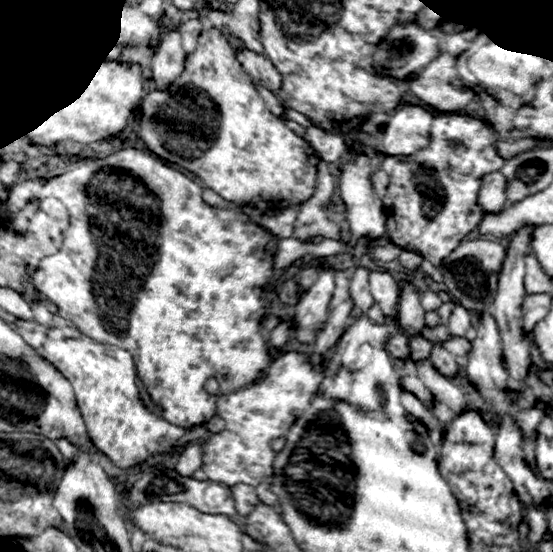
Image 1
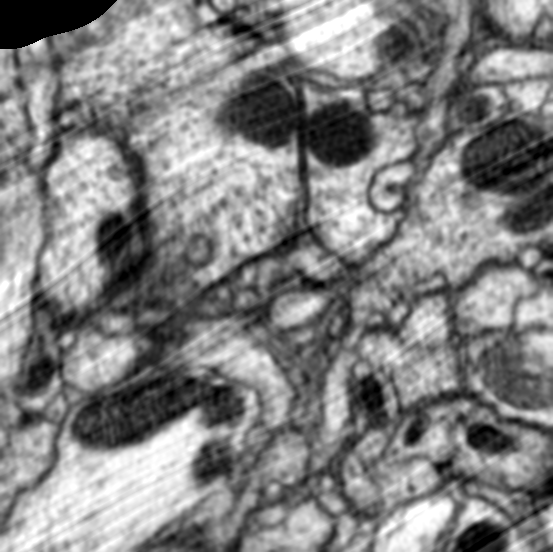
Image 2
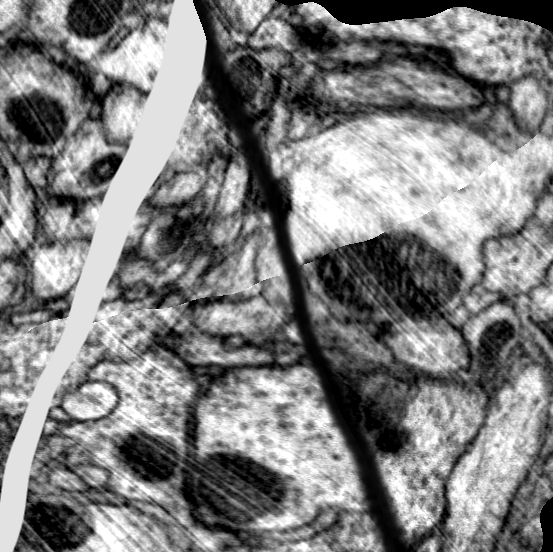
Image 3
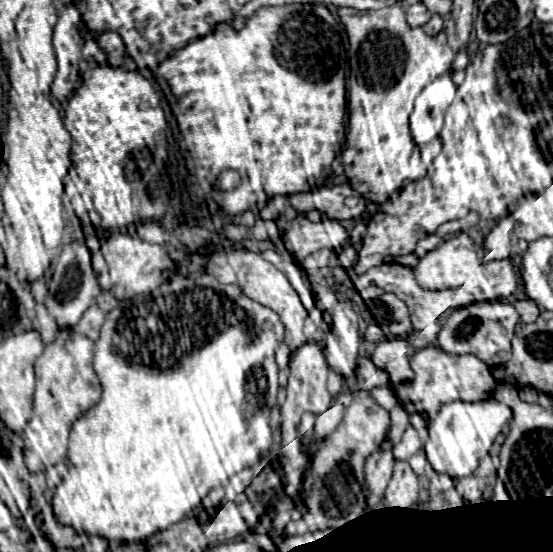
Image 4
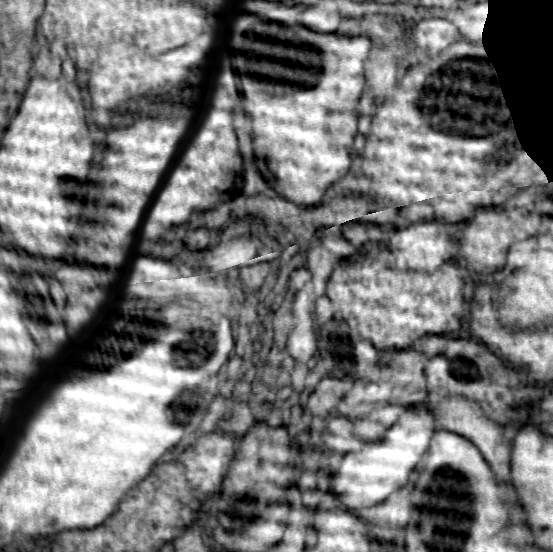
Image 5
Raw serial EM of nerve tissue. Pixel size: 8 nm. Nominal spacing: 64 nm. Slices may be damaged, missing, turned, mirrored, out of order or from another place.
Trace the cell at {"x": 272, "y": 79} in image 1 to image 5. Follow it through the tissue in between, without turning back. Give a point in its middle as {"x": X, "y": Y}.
{"x": 381, "y": 68}

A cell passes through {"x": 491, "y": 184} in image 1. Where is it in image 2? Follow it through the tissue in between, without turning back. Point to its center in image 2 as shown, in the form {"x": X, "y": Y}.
{"x": 463, "y": 407}

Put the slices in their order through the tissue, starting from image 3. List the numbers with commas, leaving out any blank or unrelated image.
3, 4, 2, 5, 1

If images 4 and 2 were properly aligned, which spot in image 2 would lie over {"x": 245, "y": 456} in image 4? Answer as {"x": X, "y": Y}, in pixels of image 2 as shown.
{"x": 198, "y": 504}

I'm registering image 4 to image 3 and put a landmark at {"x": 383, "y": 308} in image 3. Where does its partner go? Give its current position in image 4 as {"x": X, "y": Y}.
{"x": 176, "y": 288}

